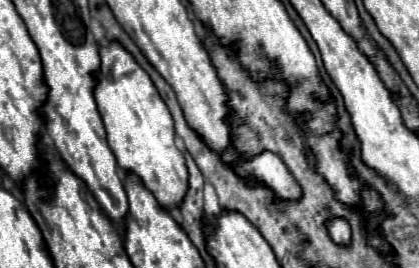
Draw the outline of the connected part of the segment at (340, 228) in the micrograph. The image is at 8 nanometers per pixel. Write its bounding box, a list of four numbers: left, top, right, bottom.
[325,218,351,246]

